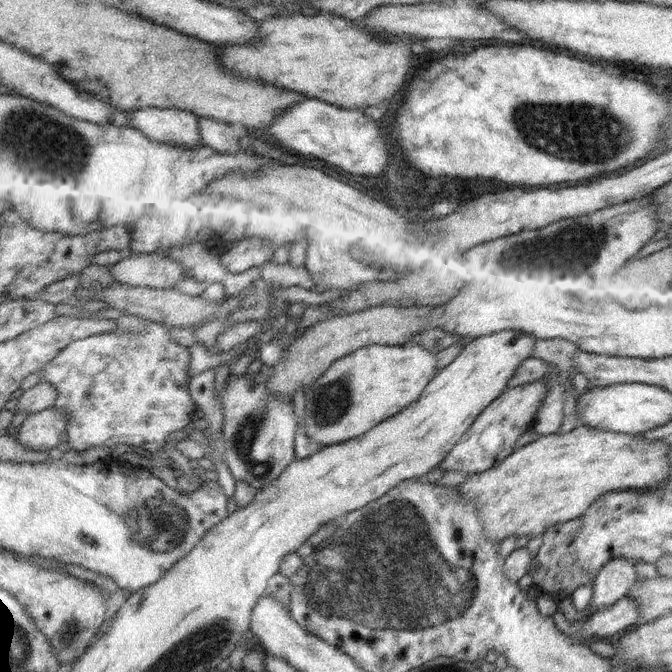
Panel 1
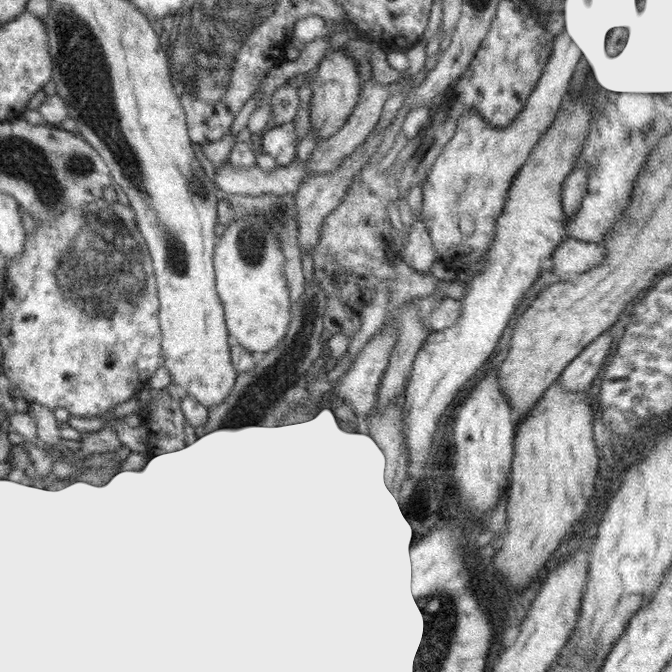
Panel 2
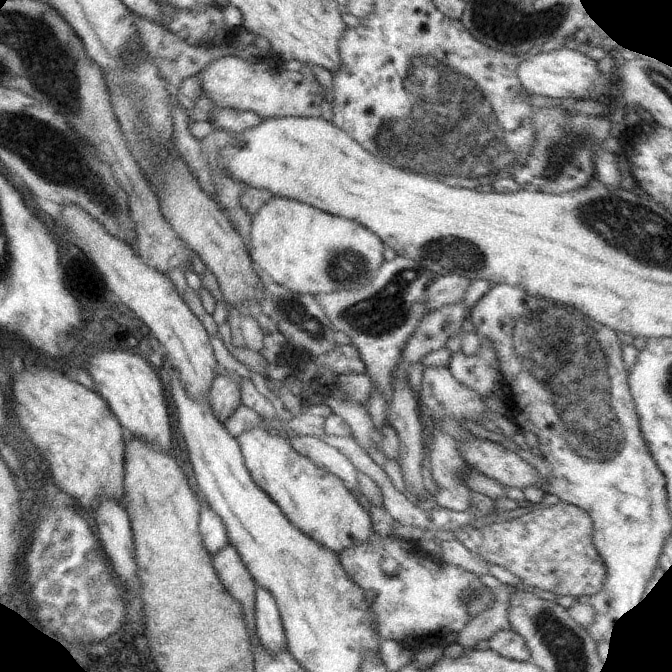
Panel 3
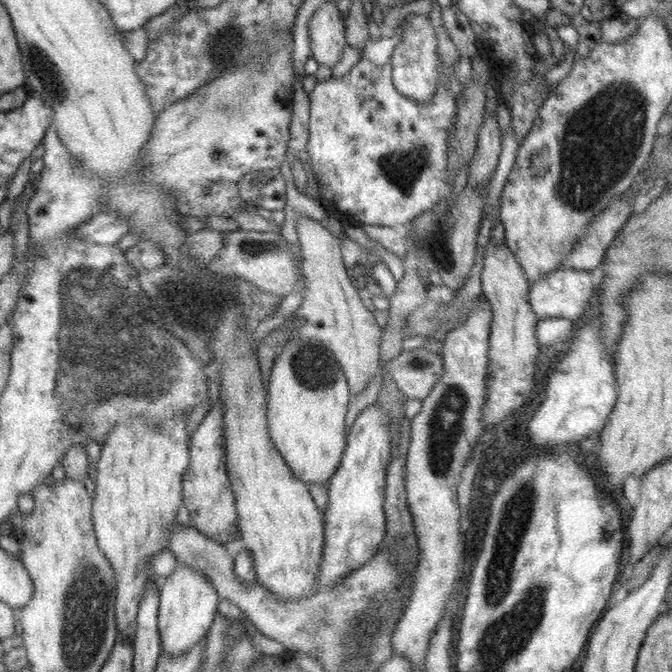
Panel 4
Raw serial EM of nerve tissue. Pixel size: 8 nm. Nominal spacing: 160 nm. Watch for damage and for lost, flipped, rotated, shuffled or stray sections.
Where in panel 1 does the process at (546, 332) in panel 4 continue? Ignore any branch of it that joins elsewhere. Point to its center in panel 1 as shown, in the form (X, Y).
(217, 135)

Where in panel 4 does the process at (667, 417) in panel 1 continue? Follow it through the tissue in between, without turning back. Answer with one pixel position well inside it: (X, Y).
(186, 606)

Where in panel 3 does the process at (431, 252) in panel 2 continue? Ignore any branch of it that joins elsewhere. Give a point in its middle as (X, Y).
(333, 460)

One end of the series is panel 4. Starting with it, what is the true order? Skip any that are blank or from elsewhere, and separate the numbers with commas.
4, 1, 3, 2

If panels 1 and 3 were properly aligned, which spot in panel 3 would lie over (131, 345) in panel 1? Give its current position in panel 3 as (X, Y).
(413, 466)

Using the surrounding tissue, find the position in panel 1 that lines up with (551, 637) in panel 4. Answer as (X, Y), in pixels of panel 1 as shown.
(529, 80)

